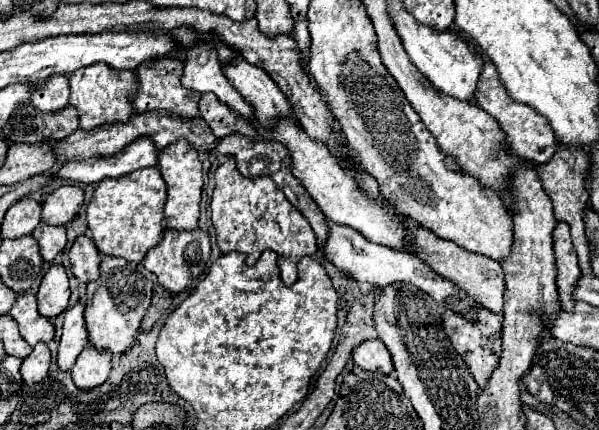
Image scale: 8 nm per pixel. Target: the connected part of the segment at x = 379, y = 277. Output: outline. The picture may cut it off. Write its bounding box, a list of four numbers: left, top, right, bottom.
[324,221,474,319]

